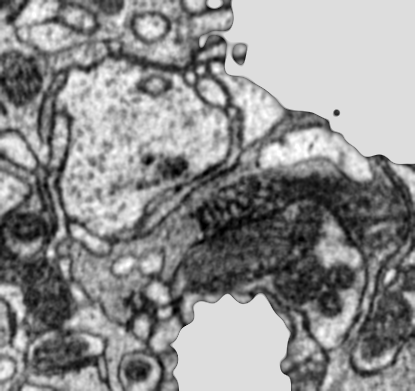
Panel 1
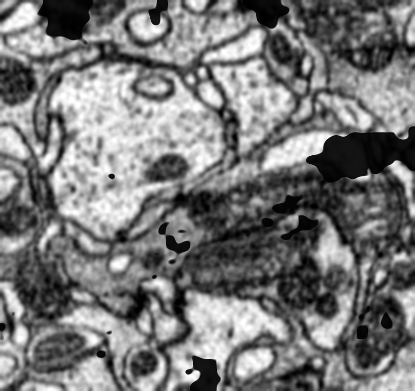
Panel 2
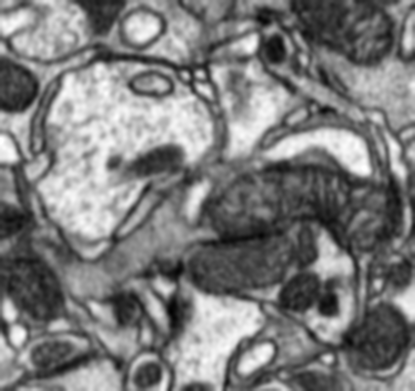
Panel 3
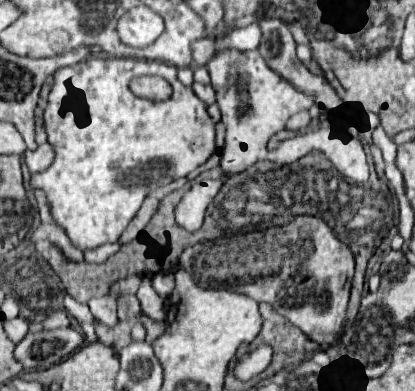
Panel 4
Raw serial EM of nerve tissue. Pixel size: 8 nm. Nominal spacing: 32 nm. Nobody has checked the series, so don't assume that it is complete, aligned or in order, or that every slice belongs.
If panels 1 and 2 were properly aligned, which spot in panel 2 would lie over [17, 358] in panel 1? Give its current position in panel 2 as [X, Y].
[19, 355]

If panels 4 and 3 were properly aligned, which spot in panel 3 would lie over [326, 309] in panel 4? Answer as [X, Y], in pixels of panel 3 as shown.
[331, 310]

